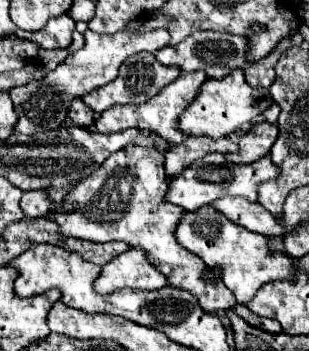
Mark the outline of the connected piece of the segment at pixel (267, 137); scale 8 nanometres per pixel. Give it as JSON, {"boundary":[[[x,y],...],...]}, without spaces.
{"boundary":[[[258,122],[254,124],[246,134],[240,136],[240,150],[236,154],[228,154],[226,160],[232,164],[250,164],[266,156],[270,152],[270,146],[274,144],[274,138],[278,138],[276,124],[270,122]]]}

